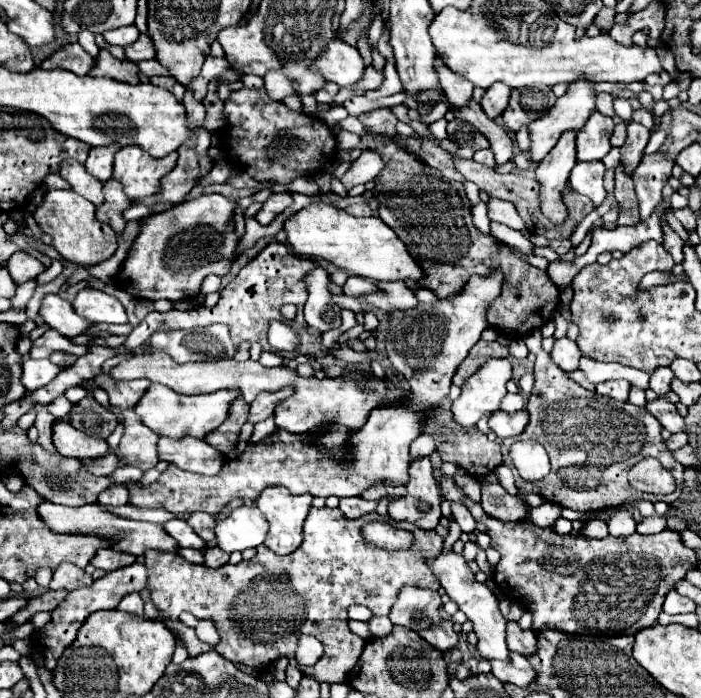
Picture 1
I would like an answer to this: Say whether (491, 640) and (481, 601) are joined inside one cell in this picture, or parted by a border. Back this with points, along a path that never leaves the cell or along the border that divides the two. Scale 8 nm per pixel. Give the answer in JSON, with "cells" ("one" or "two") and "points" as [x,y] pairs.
{"cells":"one","points":[[488,621]]}

